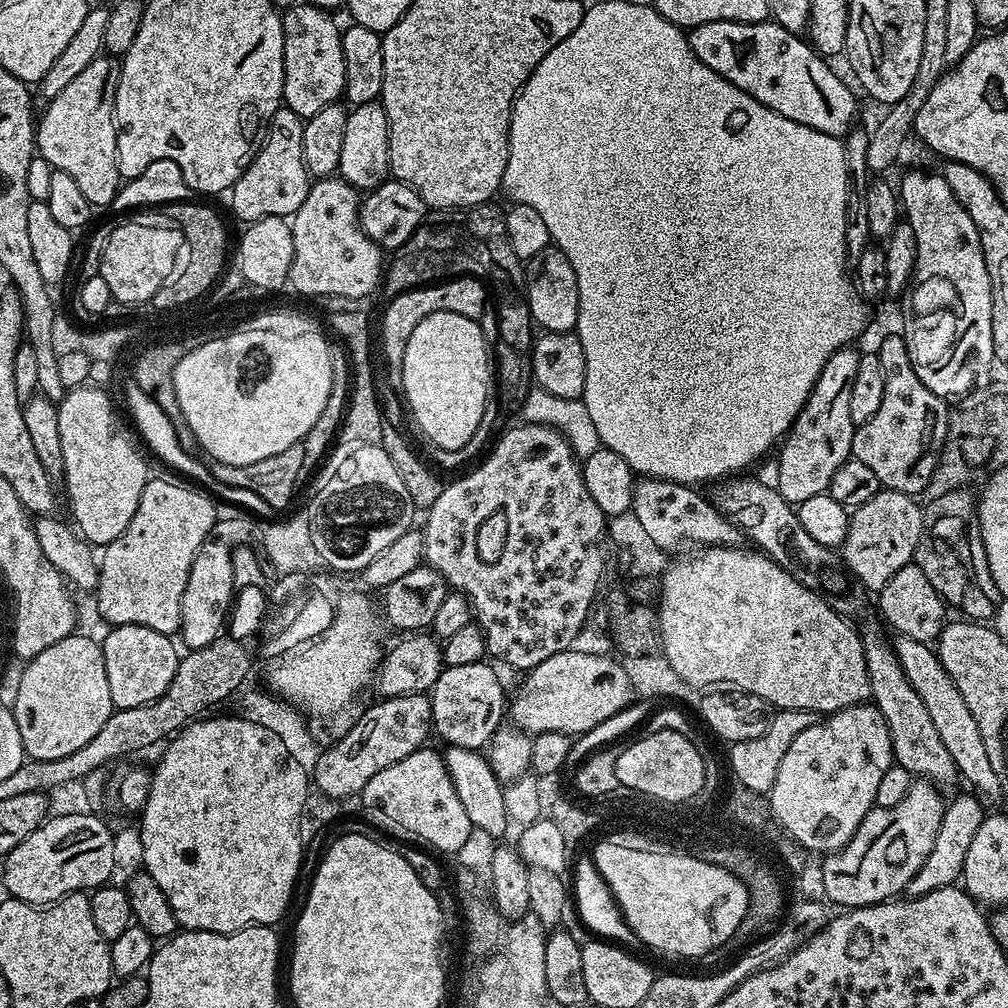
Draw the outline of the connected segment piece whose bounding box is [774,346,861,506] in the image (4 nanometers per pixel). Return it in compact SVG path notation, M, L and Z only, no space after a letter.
M849 346L830 354L830 362L822 366L818 382L814 382L798 418L779 445L780 457L776 460L774 487L788 504L799 506L806 502L806 498L827 492L838 466L851 457L857 425L850 418L850 390L861 358L861 353L854 349Z

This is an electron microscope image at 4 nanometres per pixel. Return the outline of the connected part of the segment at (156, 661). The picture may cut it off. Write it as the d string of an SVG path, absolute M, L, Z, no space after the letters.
M118 624L107 630L108 637L102 640L102 647L113 709L154 702L168 689L178 670L180 656L172 645L173 637L163 636L158 634L158 630L150 630L137 624Z

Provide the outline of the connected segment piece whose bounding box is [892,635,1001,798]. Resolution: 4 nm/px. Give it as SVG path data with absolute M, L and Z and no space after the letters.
M897 635L892 640L892 648L898 654L902 671L906 674L910 686L918 693L918 698L926 706L934 726L938 729L938 738L942 738L942 746L946 746L950 758L954 758L957 773L981 797L1001 795L998 774L994 774L994 766L990 766L990 754L986 754L986 742L982 742L982 730L978 730L978 722L974 722L974 714L970 714L970 706L966 706L966 698L954 686L954 678L942 666L937 649L931 643L923 644L918 638L906 638Z

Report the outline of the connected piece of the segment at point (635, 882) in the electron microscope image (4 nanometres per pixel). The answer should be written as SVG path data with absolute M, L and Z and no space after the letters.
M605 838L599 844L590 852L590 857L641 945L649 944L650 947L657 948L660 952L669 952L672 956L704 956L735 937L748 909L748 895L746 886L733 872L682 853L652 854L630 850L626 846L610 846Z

